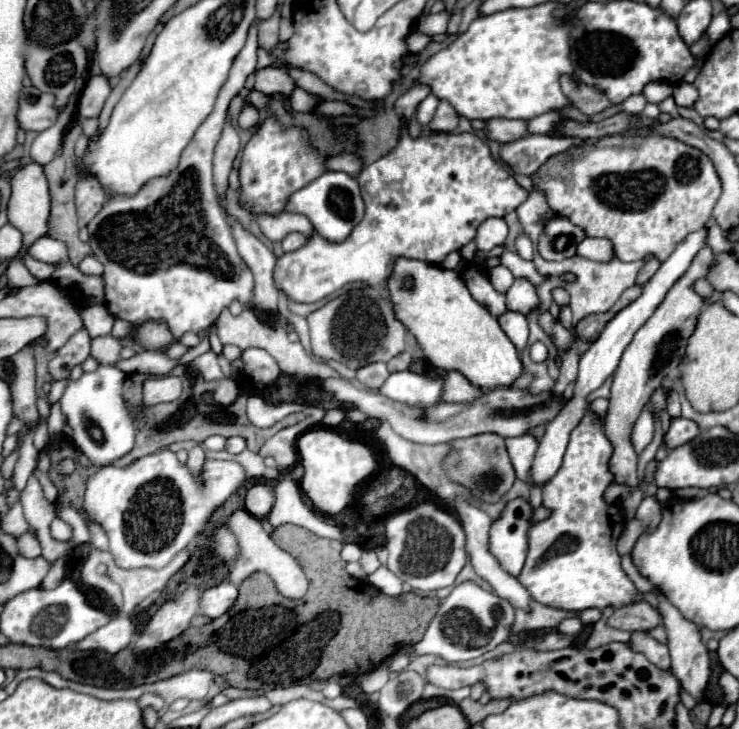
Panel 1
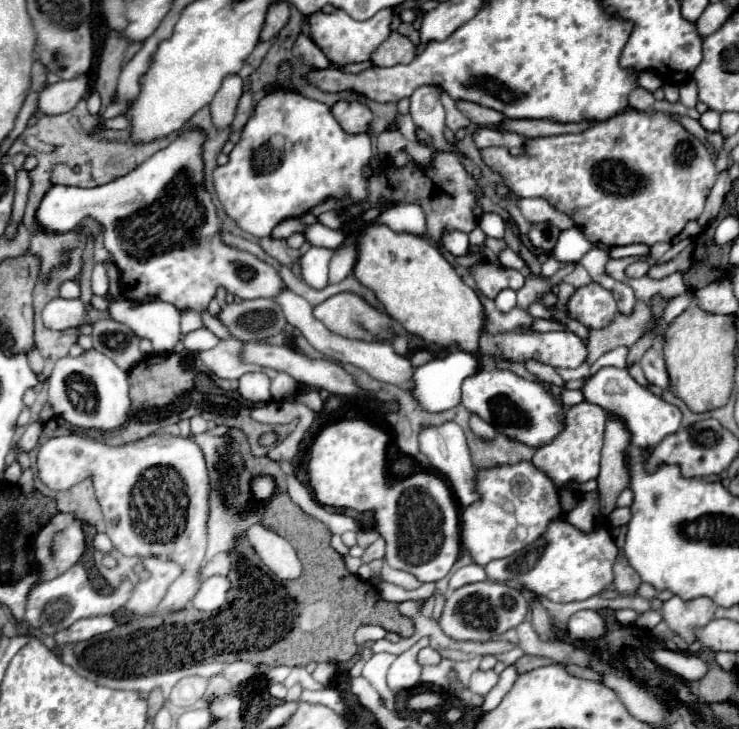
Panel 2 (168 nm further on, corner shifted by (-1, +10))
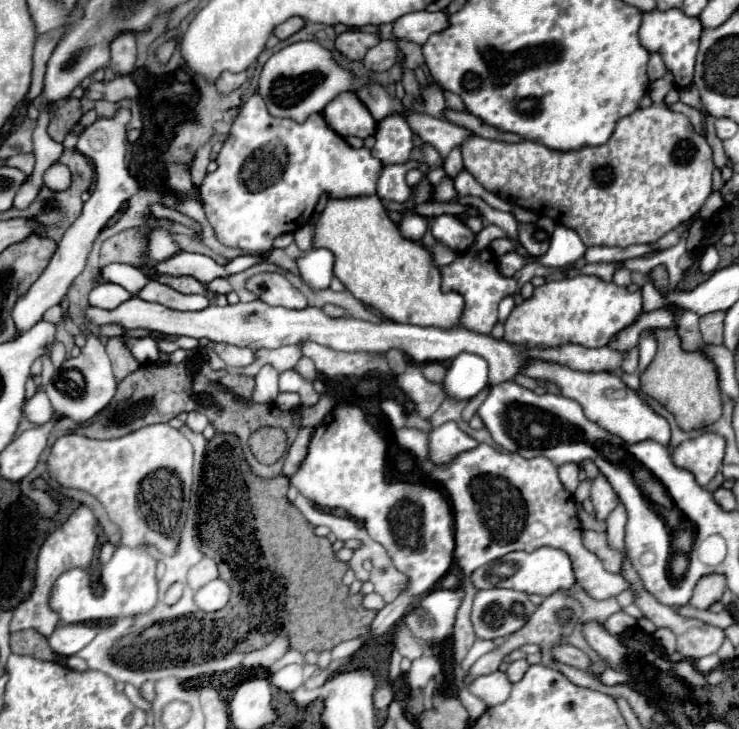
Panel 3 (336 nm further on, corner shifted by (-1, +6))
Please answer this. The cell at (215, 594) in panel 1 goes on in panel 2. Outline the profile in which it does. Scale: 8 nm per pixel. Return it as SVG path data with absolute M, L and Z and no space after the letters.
M211 576L201 582L201 588L193 598L193 606L197 610L217 610L225 604L227 590L229 590L229 580L225 576Z

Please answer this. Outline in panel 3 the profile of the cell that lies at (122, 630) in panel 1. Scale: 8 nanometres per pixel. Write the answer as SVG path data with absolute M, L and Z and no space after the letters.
M71 624L71 626L59 626L49 636L49 646L53 652L61 656L77 654L85 644L89 644L99 634L99 626L91 624Z

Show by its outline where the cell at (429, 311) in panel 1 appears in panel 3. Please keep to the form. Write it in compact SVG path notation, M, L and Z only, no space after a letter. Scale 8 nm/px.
M379 196L363 198L329 198L321 218L315 226L313 248L327 248L335 254L335 276L345 284L345 288L363 304L379 310L385 318L395 322L407 322L417 326L435 326L451 330L459 326L465 302L459 292L441 290L441 270L433 262L431 252L419 244L401 238L395 222L387 216L387 210Z

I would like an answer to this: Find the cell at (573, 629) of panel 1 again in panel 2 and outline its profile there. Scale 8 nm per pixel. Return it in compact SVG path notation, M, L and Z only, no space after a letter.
M581 610L569 620L569 636L573 640L597 640L605 636L605 620L595 610Z

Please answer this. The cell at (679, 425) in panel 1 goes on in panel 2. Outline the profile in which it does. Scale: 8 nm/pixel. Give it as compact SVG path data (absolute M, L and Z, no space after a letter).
M601 368L597 374L585 380L583 388L583 400L589 404L601 406L609 416L621 420L631 436L629 444L635 448L651 448L657 446L665 436L675 434L681 426L681 412L677 406L667 404L641 384L637 384L627 368Z

